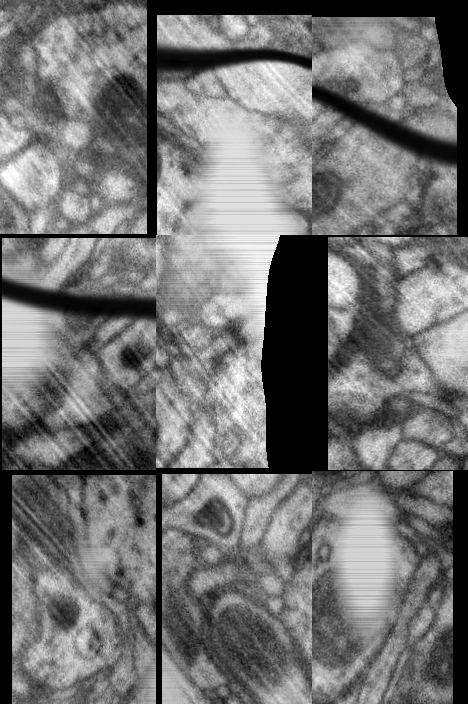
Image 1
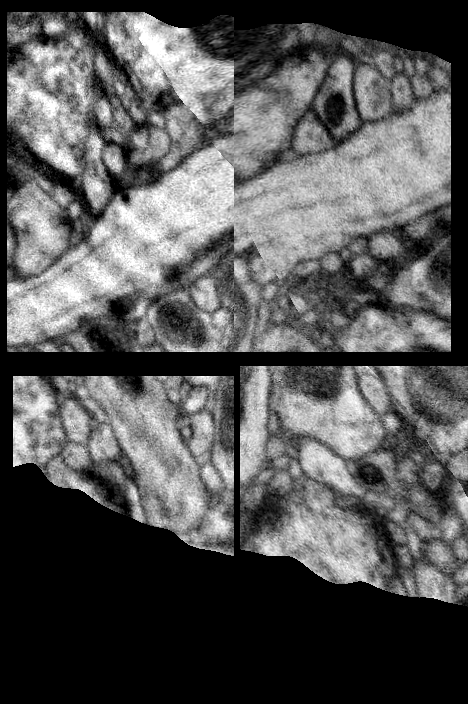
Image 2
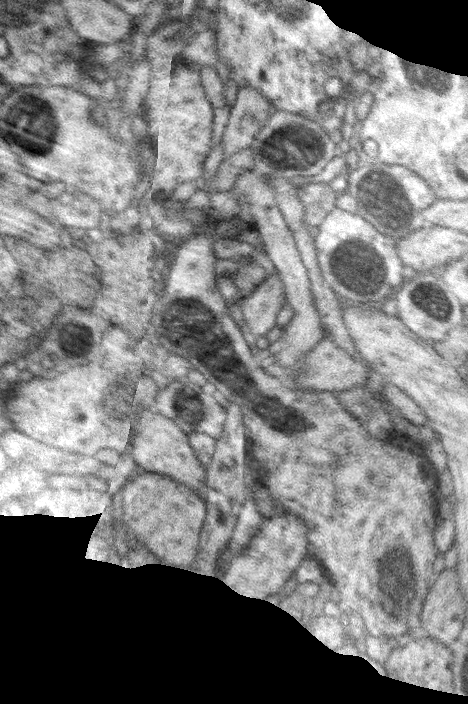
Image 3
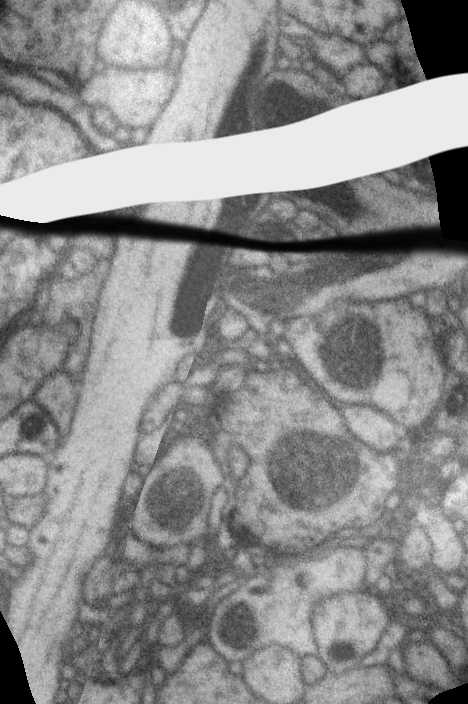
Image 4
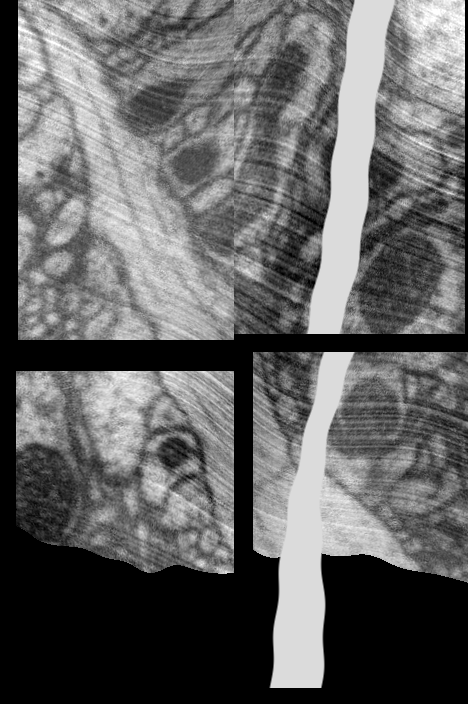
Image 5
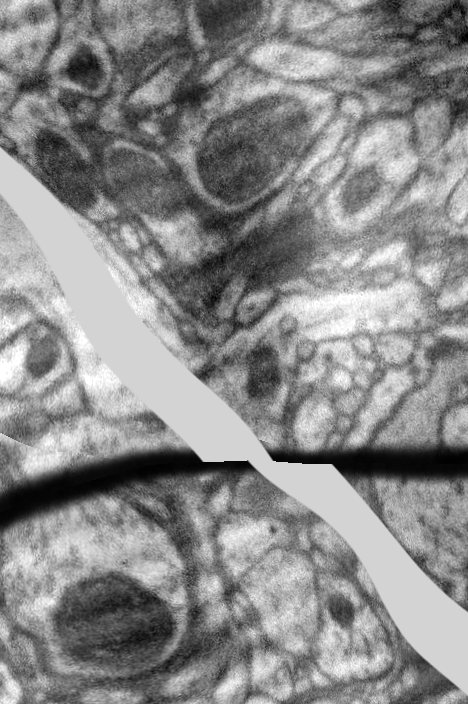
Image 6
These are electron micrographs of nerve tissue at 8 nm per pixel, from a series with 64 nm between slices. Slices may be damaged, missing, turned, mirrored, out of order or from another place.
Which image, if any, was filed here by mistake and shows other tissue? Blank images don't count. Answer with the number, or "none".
3

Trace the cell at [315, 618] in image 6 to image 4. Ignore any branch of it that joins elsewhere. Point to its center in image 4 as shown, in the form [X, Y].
[134, 35]

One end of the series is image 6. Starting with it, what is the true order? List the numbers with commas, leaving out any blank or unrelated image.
6, 1, 5, 2, 4

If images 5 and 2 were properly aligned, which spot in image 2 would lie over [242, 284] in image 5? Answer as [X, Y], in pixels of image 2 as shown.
[296, 291]

